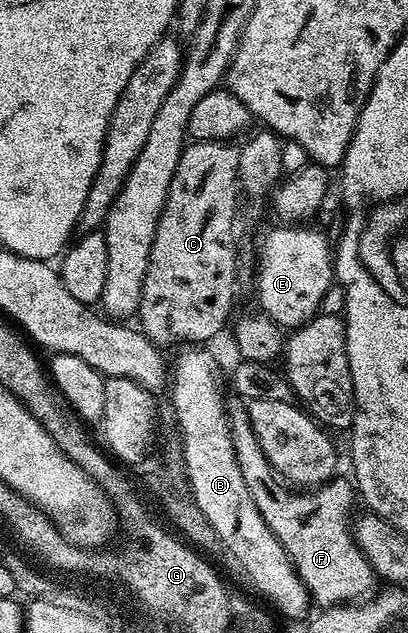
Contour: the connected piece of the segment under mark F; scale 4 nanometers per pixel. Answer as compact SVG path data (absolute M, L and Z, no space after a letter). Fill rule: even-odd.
M241 398L230 399L227 411L231 442L235 446L235 458L239 462L239 470L243 470L243 482L247 482L247 490L251 490L251 498L255 506L259 514L263 514L263 522L269 527L271 534L279 538L279 542L293 564L293 569L297 571L303 586L309 591L310 601L318 609L324 610L336 608L339 604L361 602L372 597L375 592L373 583L377 584L379 579L369 565L368 558L361 552L361 547L357 545L357 537L353 535L351 527L351 517L354 515L353 496L355 500L354 481L349 478L346 480L334 478L328 484L320 485L312 490L290 490L273 471L273 467L269 465L263 454L263 446L259 446L259 438L255 438L255 430L249 421L246 401Z

